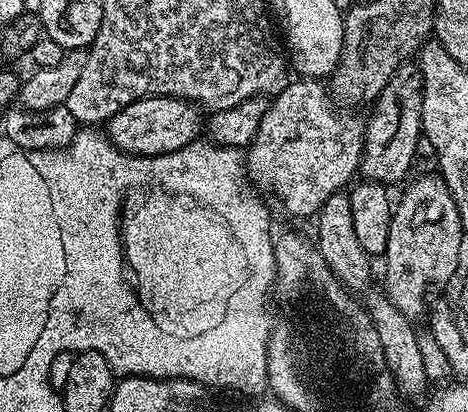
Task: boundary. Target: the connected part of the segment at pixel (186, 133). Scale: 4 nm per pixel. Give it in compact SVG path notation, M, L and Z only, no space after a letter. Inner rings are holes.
M140 97L124 105L122 111L115 113L106 123L106 136L123 153L133 153L136 157L153 157L159 153L173 153L182 147L193 144L202 133L201 110L193 102L183 101L180 97Z

